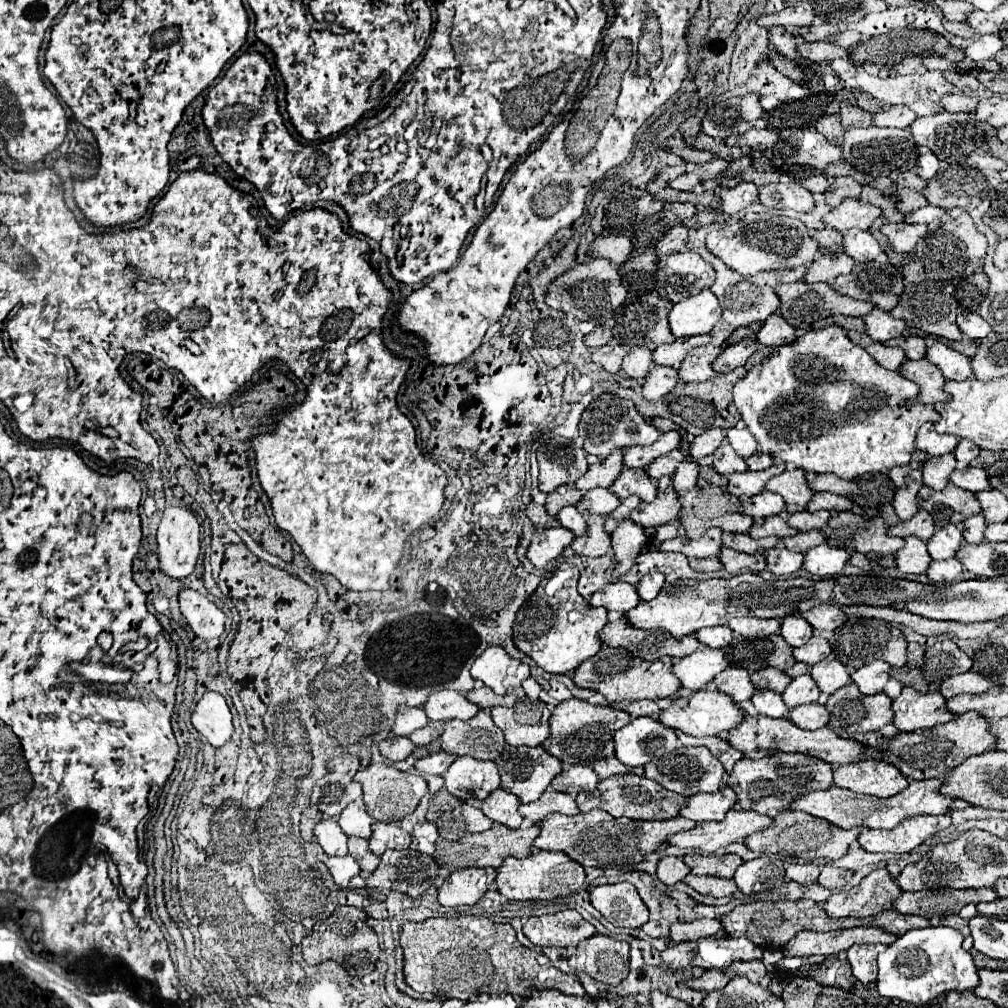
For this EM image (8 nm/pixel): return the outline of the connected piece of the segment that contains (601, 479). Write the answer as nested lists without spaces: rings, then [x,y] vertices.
[[[613,450],[613,454],[609,454],[609,458],[603,458],[597,464],[591,464],[589,470],[575,482],[575,486],[581,492],[593,490],[597,486],[609,488],[613,484],[613,480],[617,480],[621,470],[623,470],[623,452]]]

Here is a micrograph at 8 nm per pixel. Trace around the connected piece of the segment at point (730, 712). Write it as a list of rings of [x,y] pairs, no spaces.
[[[699,690],[691,696],[675,698],[667,710],[659,712],[657,720],[661,720],[665,726],[673,730],[681,730],[691,736],[717,736],[721,732],[735,728],[743,720],[743,712],[727,694],[721,694],[717,690]]]

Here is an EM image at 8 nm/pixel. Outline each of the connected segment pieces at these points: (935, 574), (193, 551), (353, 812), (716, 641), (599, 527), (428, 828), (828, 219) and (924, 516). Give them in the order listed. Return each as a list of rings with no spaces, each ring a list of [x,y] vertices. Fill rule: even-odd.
[[[949,558],[949,560],[943,560],[943,562],[933,560],[925,574],[929,576],[929,580],[933,580],[937,584],[947,584],[947,582],[953,582],[961,572],[963,572],[961,562],[957,558]]]
[[[167,506],[157,530],[159,570],[169,578],[187,578],[197,564],[201,550],[199,522],[181,506]]]
[[[363,800],[351,802],[341,814],[339,814],[339,826],[347,836],[361,836],[369,838],[371,836],[371,816],[365,810]]]
[[[713,626],[697,632],[697,640],[709,648],[727,646],[731,638],[733,638],[733,630],[729,630],[729,626]]]
[[[593,514],[587,516],[585,534],[577,536],[569,548],[579,556],[611,556],[611,540],[603,530],[603,518]]]
[[[423,822],[423,824],[415,824],[413,826],[413,836],[415,838],[427,838],[429,842],[437,842],[439,838],[439,832],[437,832],[437,826],[431,824],[431,822]]]
[[[845,198],[837,208],[833,208],[829,214],[823,216],[825,226],[831,226],[845,234],[849,228],[859,228],[859,230],[869,230],[875,218],[881,216],[881,210],[873,204],[863,204],[853,198]]]
[[[919,510],[911,520],[905,520],[905,522],[899,522],[897,526],[891,526],[887,530],[887,534],[899,536],[899,538],[917,536],[923,542],[927,542],[933,536],[933,518],[925,510]]]

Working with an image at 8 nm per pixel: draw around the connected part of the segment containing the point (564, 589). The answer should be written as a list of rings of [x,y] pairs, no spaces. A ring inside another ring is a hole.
[[[569,562],[557,566],[557,570],[549,578],[543,578],[537,590],[523,602],[513,624],[515,648],[531,656],[539,668],[551,674],[567,674],[575,670],[601,648],[597,632],[607,624],[607,610],[593,608],[577,592],[577,580],[577,566]]]

